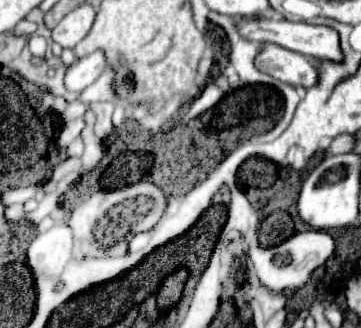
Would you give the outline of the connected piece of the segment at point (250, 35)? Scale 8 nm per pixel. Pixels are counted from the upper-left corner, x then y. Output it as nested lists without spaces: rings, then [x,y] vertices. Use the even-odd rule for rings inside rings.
[[[236,19],[238,33],[250,41],[258,43],[276,43],[282,45],[290,51],[298,51],[310,59],[330,59],[330,61],[342,61],[340,45],[338,45],[338,33],[332,27],[322,27],[322,25],[308,25],[308,23],[296,23],[296,21],[286,21],[286,19]]]

